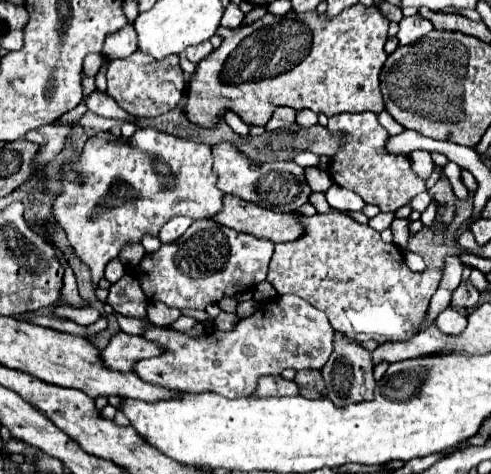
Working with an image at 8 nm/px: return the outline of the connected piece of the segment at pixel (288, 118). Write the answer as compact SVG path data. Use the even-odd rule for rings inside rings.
M276 108L274 112L274 118L272 122L266 124L266 130L284 130L284 128L290 128L294 124L294 118L296 114L292 112L292 108Z

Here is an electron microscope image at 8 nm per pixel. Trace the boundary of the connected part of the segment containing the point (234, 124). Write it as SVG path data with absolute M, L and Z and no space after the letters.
M225 110L223 118L226 123L232 128L232 130L237 134L241 136L246 136L247 134L249 135L249 127L244 124L244 122L242 122L242 120L232 111Z

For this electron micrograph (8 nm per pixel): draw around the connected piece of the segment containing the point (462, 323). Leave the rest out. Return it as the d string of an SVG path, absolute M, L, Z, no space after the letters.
M446 308L444 312L440 312L440 316L436 318L436 324L438 328L442 328L442 332L448 332L448 334L460 334L467 326L467 317L454 310L454 308Z

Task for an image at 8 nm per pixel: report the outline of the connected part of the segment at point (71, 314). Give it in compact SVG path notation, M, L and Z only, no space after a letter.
M60 306L56 308L56 316L68 318L80 326L90 326L100 318L100 312L96 308L72 308L72 306Z

